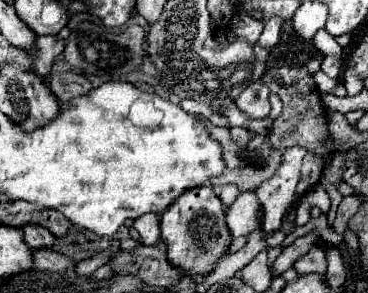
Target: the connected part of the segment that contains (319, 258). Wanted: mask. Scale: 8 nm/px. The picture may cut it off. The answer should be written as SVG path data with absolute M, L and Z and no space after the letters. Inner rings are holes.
M314 247L308 255L304 255L302 259L298 259L298 261L294 263L294 269L296 269L296 273L300 273L300 275L316 273L316 275L322 277L322 275L326 273L326 267L328 267L328 263L326 263L326 251L320 249L320 247Z

